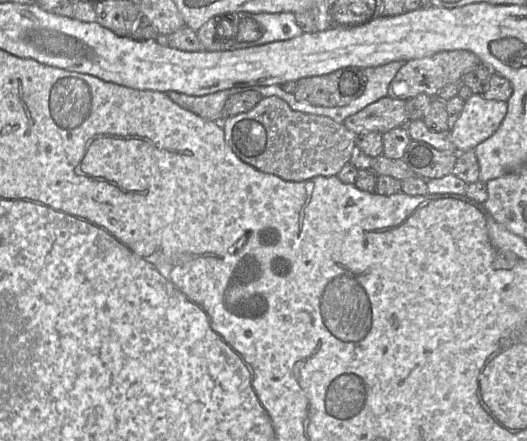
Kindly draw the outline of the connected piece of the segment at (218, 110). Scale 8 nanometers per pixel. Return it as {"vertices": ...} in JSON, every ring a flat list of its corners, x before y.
{"vertices":[[233,87,203,96,192,96,171,91,163,92,178,106,188,110,204,120,221,122,224,118,224,108,232,92,245,91,247,88]]}

